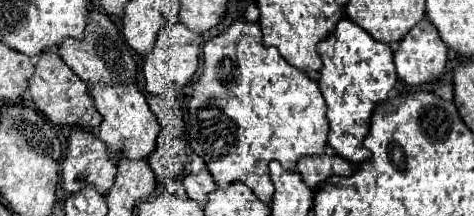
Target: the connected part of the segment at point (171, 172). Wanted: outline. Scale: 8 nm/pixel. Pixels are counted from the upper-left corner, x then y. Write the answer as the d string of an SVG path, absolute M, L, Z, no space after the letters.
M150 96L148 104L160 124L158 148L148 158L148 164L152 172L156 174L158 182L174 184L178 176L184 172L186 162L188 162L182 110L178 106L178 98Z

